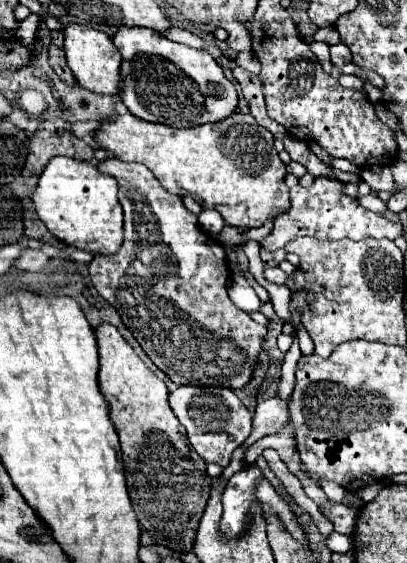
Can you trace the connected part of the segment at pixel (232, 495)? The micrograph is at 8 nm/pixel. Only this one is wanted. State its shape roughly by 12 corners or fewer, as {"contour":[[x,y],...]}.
{"contour":[[245,465],[223,491],[221,533],[239,537],[249,525],[257,465]]}

